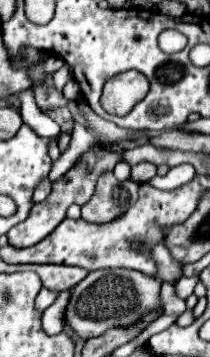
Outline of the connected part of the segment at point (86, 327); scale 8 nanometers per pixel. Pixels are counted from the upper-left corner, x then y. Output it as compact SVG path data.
M96 269L72 289L64 323L70 325L78 337L88 339L102 335L108 327L136 323L140 315L156 307L160 307L160 281L134 269Z

